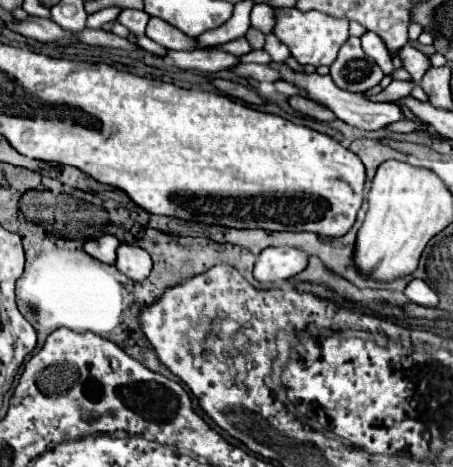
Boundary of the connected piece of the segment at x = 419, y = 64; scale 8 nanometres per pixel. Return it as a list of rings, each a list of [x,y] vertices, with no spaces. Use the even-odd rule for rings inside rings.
[[[410,44],[400,48],[400,58],[402,58],[402,64],[404,64],[404,68],[408,70],[408,74],[412,76],[414,82],[420,82],[424,72],[430,68],[428,56],[424,56],[420,50],[412,48]]]

